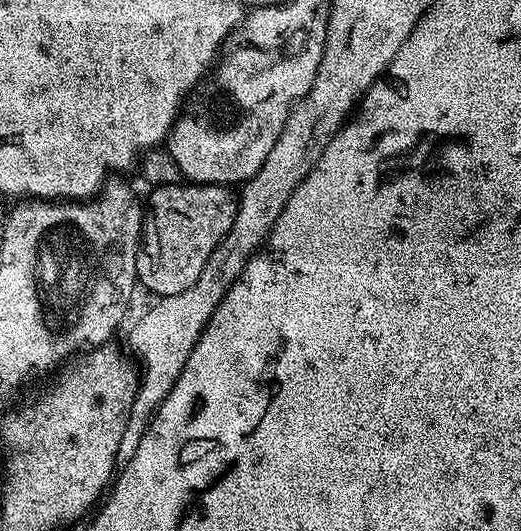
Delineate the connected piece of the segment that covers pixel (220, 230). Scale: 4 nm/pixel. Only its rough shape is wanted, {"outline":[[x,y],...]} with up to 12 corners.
{"outline":[[219,184],[153,187],[136,279],[153,297],[198,282],[237,201]]}

